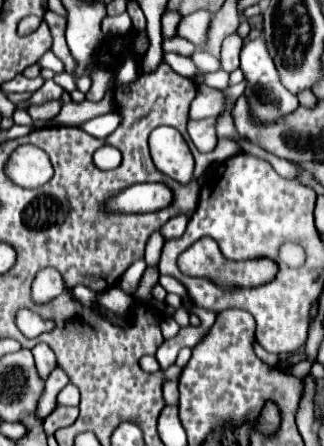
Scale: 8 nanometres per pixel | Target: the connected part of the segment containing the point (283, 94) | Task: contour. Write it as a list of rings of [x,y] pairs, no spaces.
[[[262,36],[256,40],[244,42],[242,52],[240,52],[240,68],[244,72],[244,78],[248,80],[244,94],[250,98],[250,106],[254,106],[254,114],[258,114],[258,118],[266,118],[266,122],[270,122],[270,118],[276,118],[278,114],[286,114],[286,112],[298,108],[296,96],[282,86],[282,82],[278,78],[278,70],[266,50]]]

